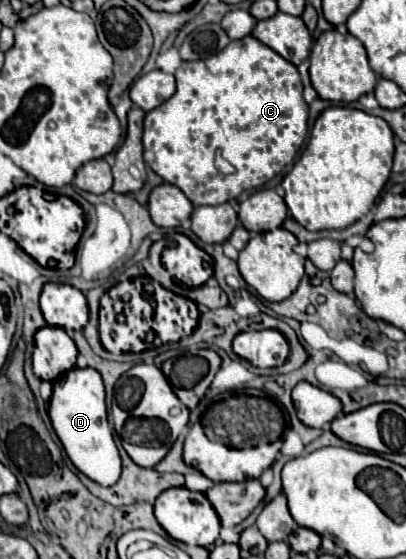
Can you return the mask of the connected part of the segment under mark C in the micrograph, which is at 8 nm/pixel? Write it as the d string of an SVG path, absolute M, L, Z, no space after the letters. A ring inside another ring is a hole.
M247 35L245 39L237 39L231 41L221 53L211 55L209 59L201 59L201 61L183 61L181 67L175 71L175 79L177 79L177 91L171 99L167 99L165 103L161 103L159 107L155 107L153 111L149 111L145 115L145 123L143 123L143 159L145 163L167 183L177 185L187 199L193 203L193 207L197 205L219 205L219 203L227 203L229 199L235 199L241 195L243 189L260 188L273 179L277 173L281 173L301 151L305 137L307 137L307 117L309 117L309 107L303 99L303 85L301 85L301 77L299 71L293 63L289 63L287 59L283 59L281 55L277 55L273 49L265 47L263 43L259 43L257 39L253 39L251 35ZM215 149L223 151L223 157L237 169L235 175L221 175L215 165L213 165L213 157L215 157Z

